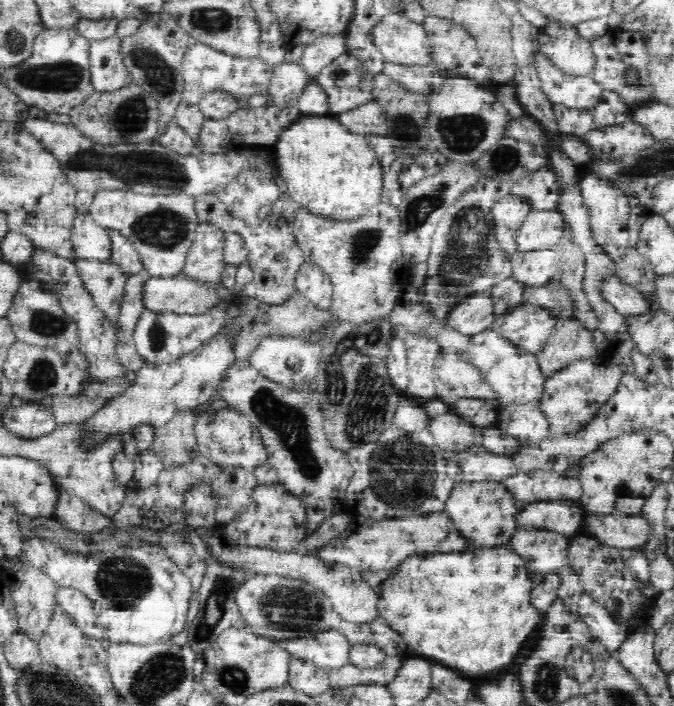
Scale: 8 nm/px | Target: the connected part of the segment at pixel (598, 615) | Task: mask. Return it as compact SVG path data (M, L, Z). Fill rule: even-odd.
M585 594L584 598L580 600L582 622L589 629L589 635L599 640L602 648L613 656L625 642L626 633L612 622L612 618L608 618L608 612L605 612L600 604L592 604L592 600L588 600L588 598Z

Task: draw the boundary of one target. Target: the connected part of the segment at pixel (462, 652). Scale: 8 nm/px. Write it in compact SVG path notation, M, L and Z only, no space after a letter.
M510 546L496 547L492 548L492 550L486 550L486 552L482 550L482 552L474 552L474 554L472 552L464 552L464 554L454 552L454 554L434 554L434 556L426 556L426 558L412 556L412 560L404 560L404 564L400 564L400 572L396 576L388 578L381 585L384 590L379 593L379 596L384 596L384 598L378 598L377 610L386 619L390 627L404 637L410 654L442 662L444 666L462 672L465 678L470 676L470 680L480 678L480 676L490 676L492 678L492 674L502 674L502 672L506 672L506 670L510 670L514 666L518 654L524 650L524 644L528 642L528 640L522 640L522 638L528 638L528 634L532 636L536 632L536 628L542 624L542 620L544 620L542 612L532 604L532 598L530 598L530 594L534 590L530 574L531 571L528 569L524 557L520 556L520 553Z

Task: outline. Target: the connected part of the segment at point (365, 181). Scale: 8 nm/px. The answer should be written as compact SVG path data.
M331 115L316 118L302 117L280 136L278 142L273 146L271 155L277 174L286 181L292 207L304 208L328 220L361 221L364 215L371 213L376 204L382 202L384 172L381 162L370 149L368 140L345 131L333 121Z

